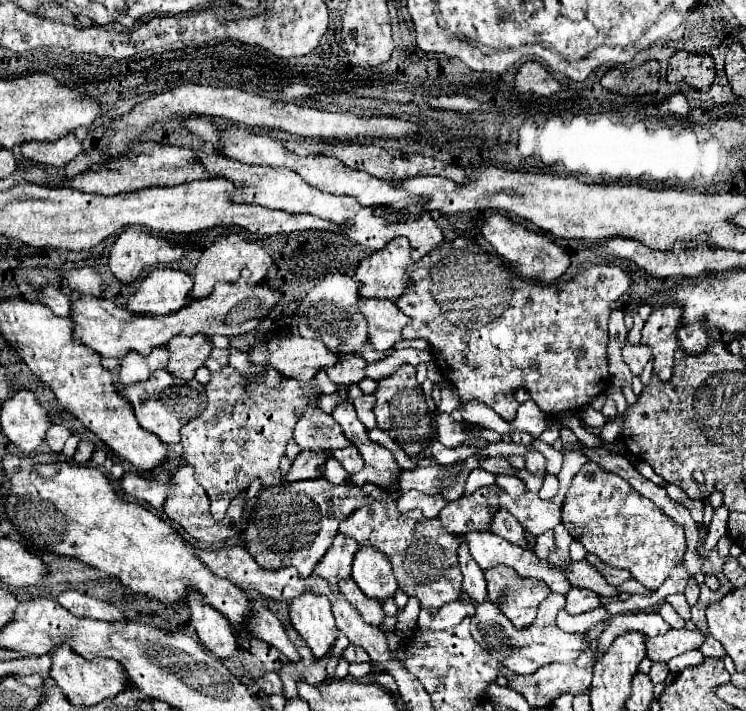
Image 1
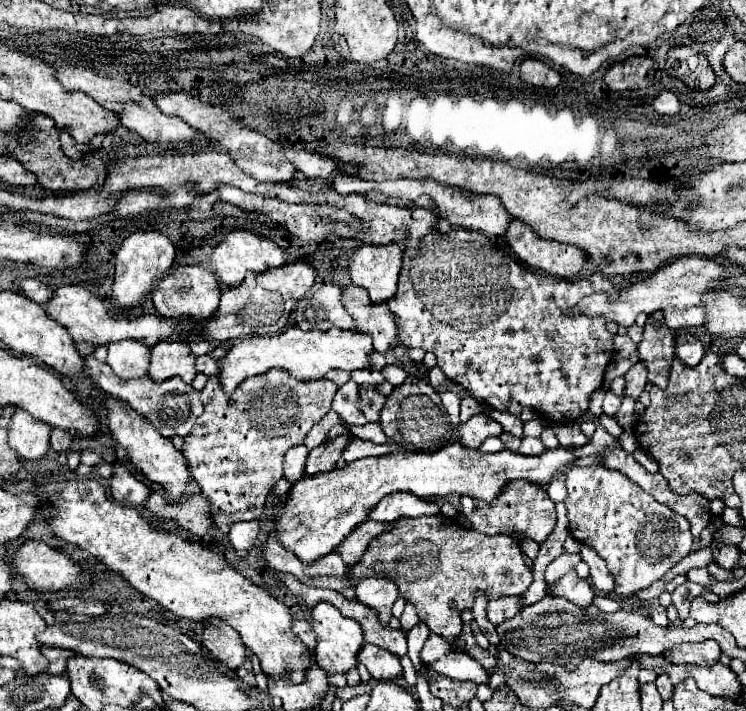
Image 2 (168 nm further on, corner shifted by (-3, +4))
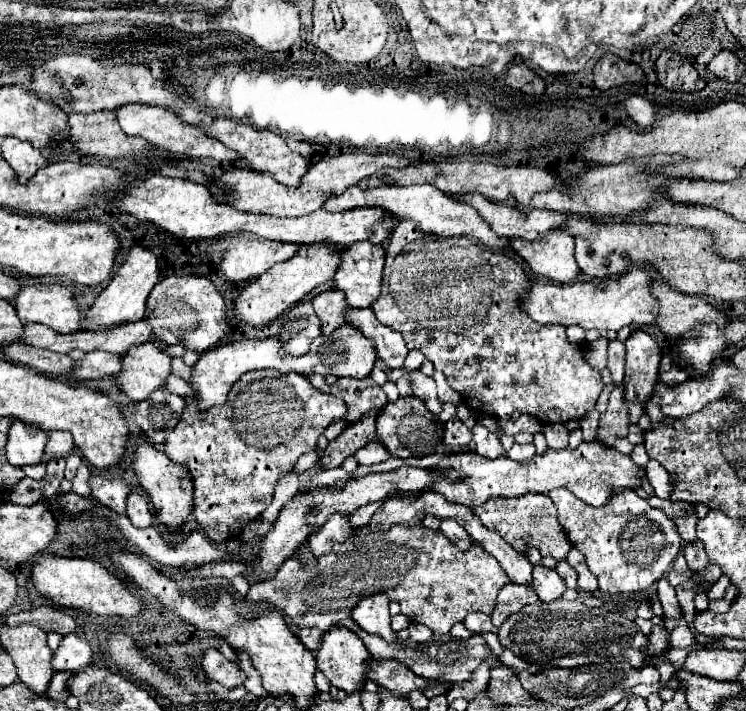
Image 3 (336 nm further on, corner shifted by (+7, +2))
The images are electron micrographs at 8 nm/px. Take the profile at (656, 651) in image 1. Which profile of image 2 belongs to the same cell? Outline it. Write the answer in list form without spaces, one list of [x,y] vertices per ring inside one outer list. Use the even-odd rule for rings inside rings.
[[[714,640],[696,642],[696,644],[680,644],[674,650],[666,650],[666,658],[674,664],[700,664],[700,666],[712,666],[720,656],[720,646]]]

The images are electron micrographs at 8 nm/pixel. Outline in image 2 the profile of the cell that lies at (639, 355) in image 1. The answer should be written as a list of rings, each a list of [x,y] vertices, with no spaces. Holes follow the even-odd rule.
[[[636,362],[628,372],[626,372],[626,396],[638,400],[640,392],[646,386],[646,366],[642,366],[642,362]]]

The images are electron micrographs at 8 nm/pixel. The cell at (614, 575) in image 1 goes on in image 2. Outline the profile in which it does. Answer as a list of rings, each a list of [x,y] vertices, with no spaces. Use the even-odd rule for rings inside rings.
[[[582,546],[580,550],[582,560],[590,566],[590,582],[598,592],[612,592],[614,590],[614,576],[606,568],[606,562],[594,552],[590,546]]]

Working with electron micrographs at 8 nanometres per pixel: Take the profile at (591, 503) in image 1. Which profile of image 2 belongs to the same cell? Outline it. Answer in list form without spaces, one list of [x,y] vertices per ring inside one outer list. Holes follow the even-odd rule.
[[[604,466],[572,468],[566,478],[566,488],[568,496],[564,504],[568,510],[570,534],[606,560],[616,578],[616,594],[630,596],[652,586],[690,554],[694,544],[690,522],[650,498],[650,494],[630,482],[622,472]]]

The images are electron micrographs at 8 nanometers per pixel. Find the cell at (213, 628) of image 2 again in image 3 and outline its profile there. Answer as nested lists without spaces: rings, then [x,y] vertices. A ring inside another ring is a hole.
[[[208,650],[204,654],[202,668],[210,680],[214,680],[230,690],[236,686],[242,686],[242,682],[246,680],[246,674],[234,662],[226,660],[218,650]]]

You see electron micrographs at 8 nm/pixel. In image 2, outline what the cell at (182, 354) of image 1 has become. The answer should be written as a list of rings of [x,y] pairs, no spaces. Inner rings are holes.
[[[158,342],[150,352],[148,376],[156,382],[162,382],[170,376],[180,376],[190,384],[196,378],[196,356],[186,342]]]

